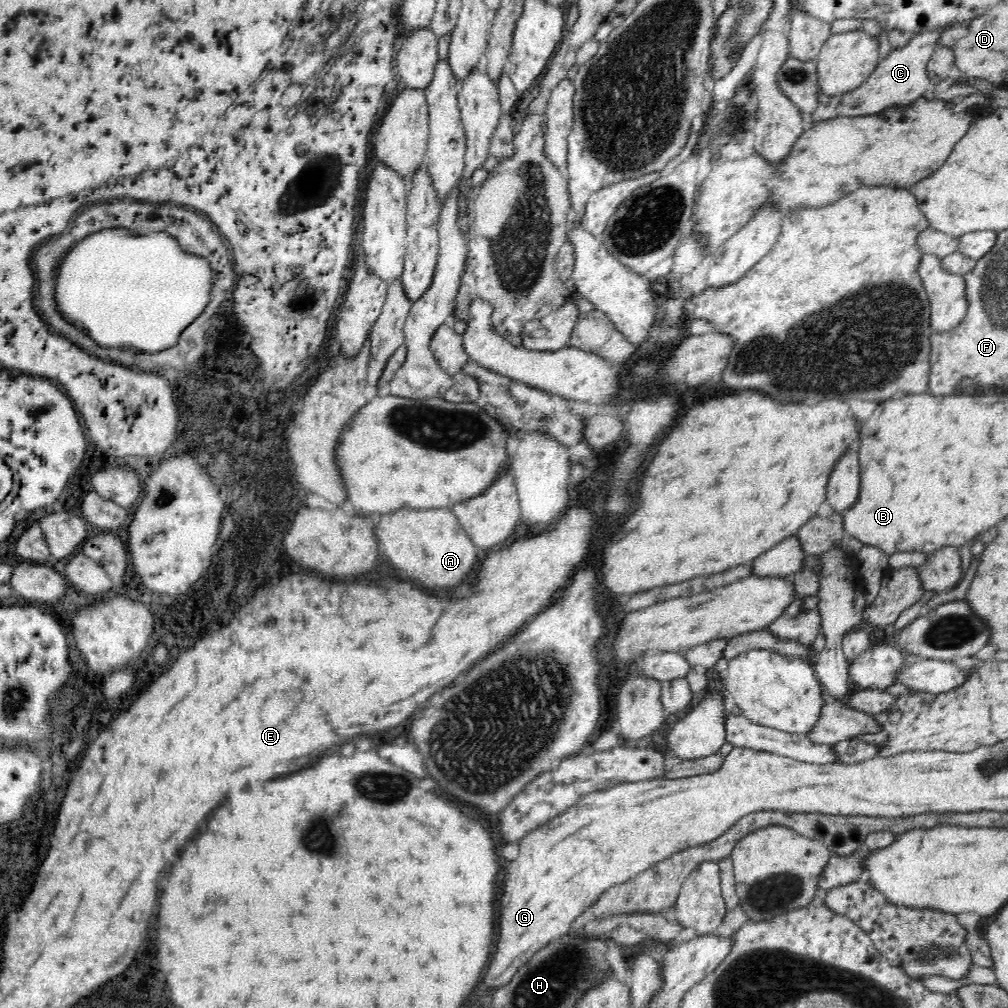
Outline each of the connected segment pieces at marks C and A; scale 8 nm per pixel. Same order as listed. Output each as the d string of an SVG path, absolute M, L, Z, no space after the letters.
M940 28L917 32L902 48L891 49L889 54L877 64L872 74L858 88L836 95L827 104L821 104L814 112L806 115L807 125L830 120L834 117L853 117L875 115L890 107L907 107L924 94L930 77L926 66L939 45L942 36Z
M449 508L395 510L381 516L374 533L390 562L408 578L426 584L430 590L454 590L454 584L464 584L472 578L476 562L480 564L480 550L472 546L457 516Z

